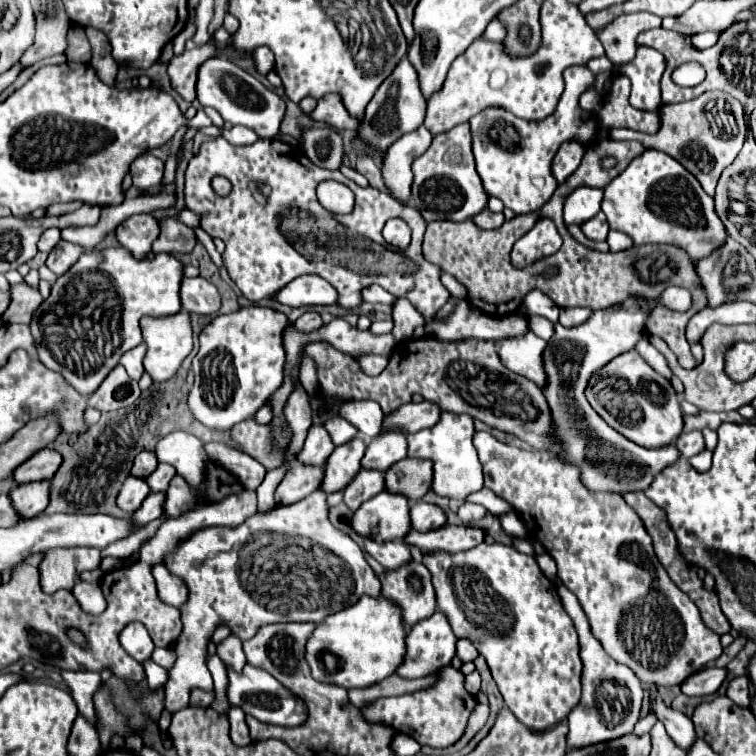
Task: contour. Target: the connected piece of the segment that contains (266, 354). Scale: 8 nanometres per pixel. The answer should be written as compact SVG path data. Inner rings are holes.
M249 305L227 315L217 315L201 331L201 349L193 359L195 383L189 393L189 409L197 421L209 429L229 431L267 403L283 383L285 325L289 325L287 315L271 307Z

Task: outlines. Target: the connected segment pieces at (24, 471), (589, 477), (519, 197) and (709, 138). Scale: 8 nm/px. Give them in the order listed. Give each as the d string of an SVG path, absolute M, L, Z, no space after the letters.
M41 449L33 457L29 457L25 463L21 463L19 469L15 469L13 479L17 483L33 483L33 481L51 479L53 473L59 469L61 461L63 461L61 453L53 449Z
M629 297L621 305L593 311L593 315L577 327L567 329L555 323L555 335L551 337L549 347L543 353L545 371L549 377L547 389L543 393L551 407L555 433L561 445L565 445L565 461L581 467L581 479L593 491L645 491L659 471L681 457L675 445L661 449L645 449L625 439L593 411L593 407L583 395L589 377L597 369L607 365L613 357L631 351L637 341L647 337L645 321L653 307L655 301L643 301L643 297Z
M585 65L565 69L565 91L557 111L543 121L525 121L501 107L489 107L471 117L471 143L477 173L489 195L501 199L517 215L539 211L553 195L557 183L551 175L551 161L565 141L578 141L587 147L599 141L597 113L579 107L579 97L593 83L593 73Z
M707 93L701 95L693 101L685 101L685 103L671 103L671 105L661 105L659 115L661 115L661 127L655 135L647 135L647 133L639 133L633 129L611 129L611 139L635 139L639 143L643 143L647 149L657 149L657 151L665 151L667 155L671 155L673 159L681 161L681 165L691 171L697 181L701 183L701 187L705 189L705 193L709 193L711 197L715 195L715 185L719 181L721 171L733 163L733 159L737 157L745 135L741 135L741 119L735 119L735 129L737 135L715 135L711 129L711 123L705 117L705 105L709 101L713 101L717 95L715 93Z

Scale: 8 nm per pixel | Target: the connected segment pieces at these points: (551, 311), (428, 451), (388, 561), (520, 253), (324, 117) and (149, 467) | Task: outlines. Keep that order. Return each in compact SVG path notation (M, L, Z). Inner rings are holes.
M531 291L525 297L523 307L525 307L527 315L541 315L549 321L557 321L557 317L559 317L559 307L541 291Z
M441 413L441 421L435 427L421 429L413 435L407 435L409 441L409 457L415 459L431 459L435 465L433 491L441 497L449 499L467 499L467 495L479 491L483 487L481 463L477 459L477 451L473 447L473 417L457 415L457 413Z
M367 537L365 539L365 551L369 551L369 555L373 555L385 569L397 569L399 565L403 565L405 561L411 559L409 547L401 539L377 543L371 537Z
M541 218L529 233L525 233L511 251L511 263L523 269L547 255L553 255L561 247L561 237L557 227L549 218Z
M325 95L317 101L315 111L311 113L311 119L329 123L335 129L357 129L357 121L347 113L345 105L341 103L339 95Z
M143 451L143 453L139 453L135 457L131 475L135 475L135 477L147 477L149 473L153 473L153 469L157 469L157 465L159 465L157 455L153 451Z

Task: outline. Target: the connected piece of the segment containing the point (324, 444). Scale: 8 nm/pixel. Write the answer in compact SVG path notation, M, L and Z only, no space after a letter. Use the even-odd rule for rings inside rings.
M315 425L309 429L305 445L297 459L301 463L309 463L309 465L323 465L329 459L329 455L333 453L333 449L335 449L335 445L333 445L329 433L325 431L325 427Z

